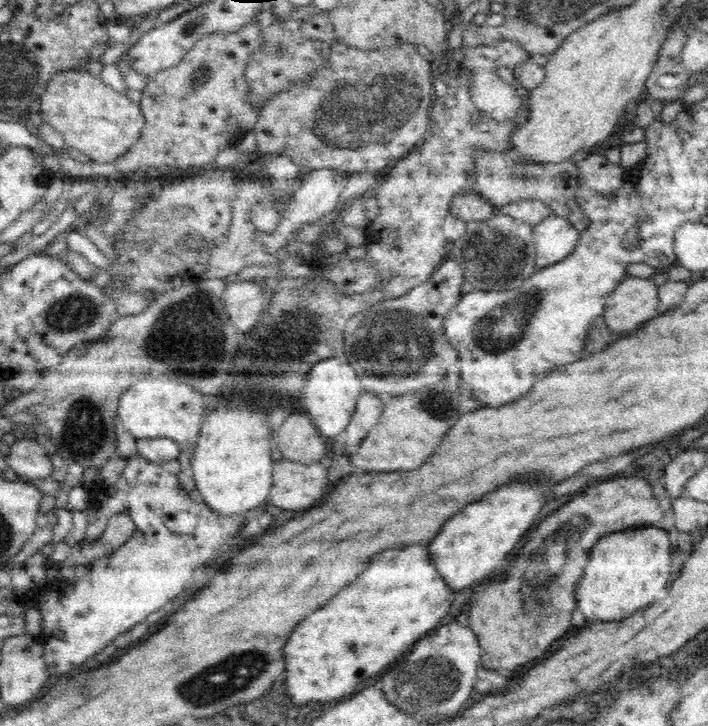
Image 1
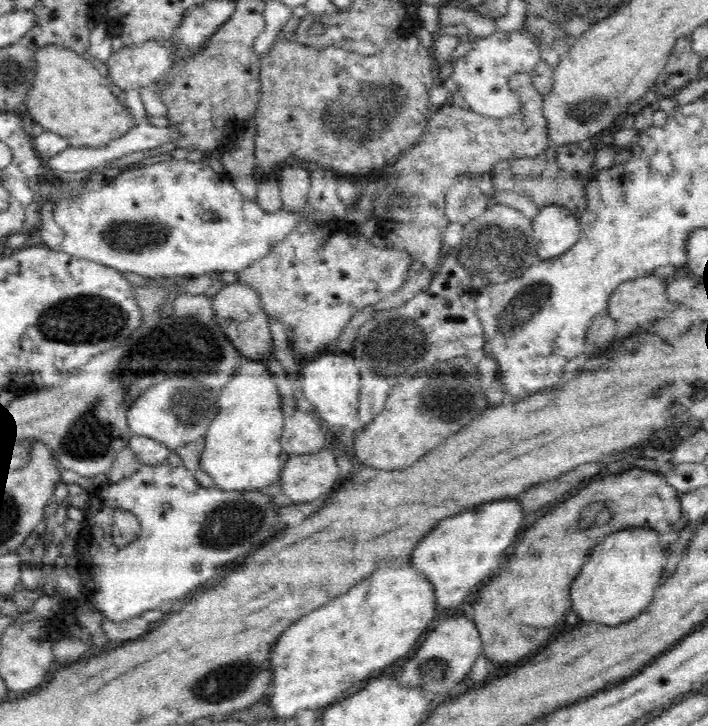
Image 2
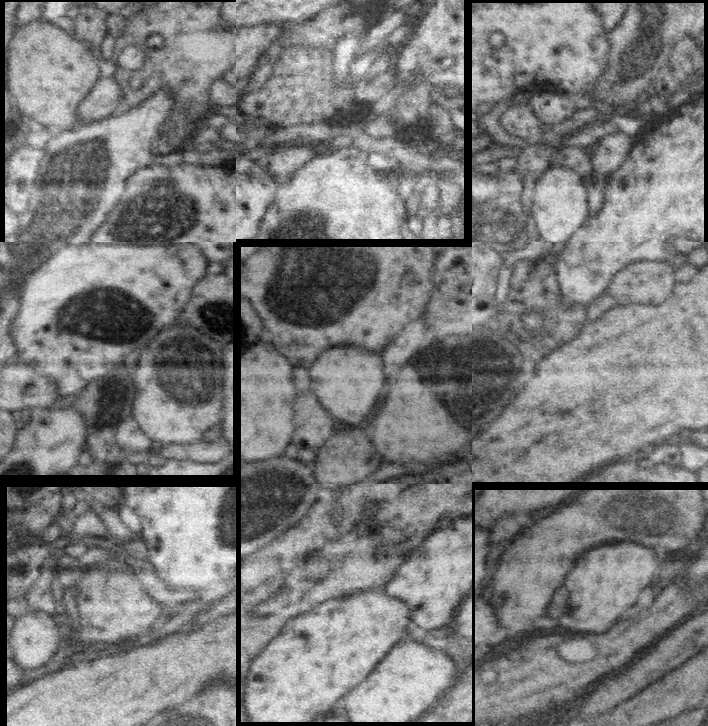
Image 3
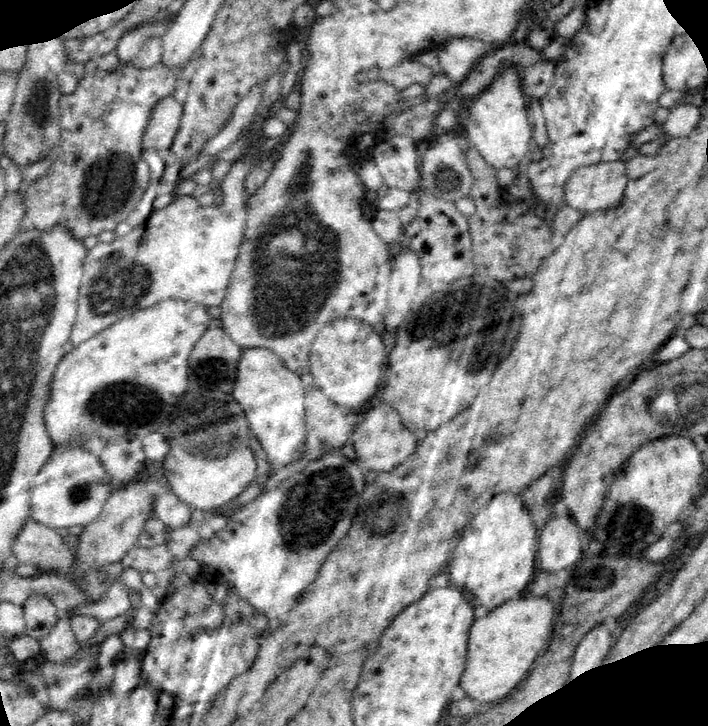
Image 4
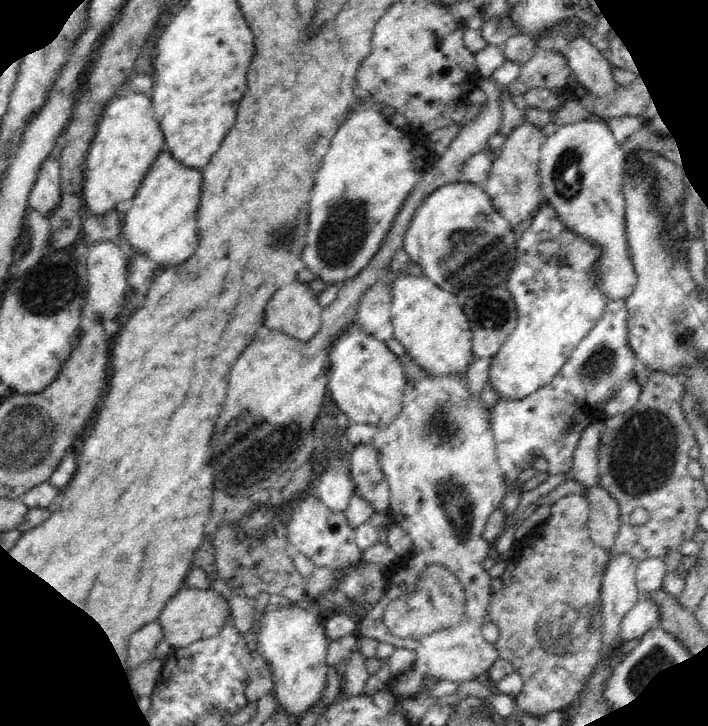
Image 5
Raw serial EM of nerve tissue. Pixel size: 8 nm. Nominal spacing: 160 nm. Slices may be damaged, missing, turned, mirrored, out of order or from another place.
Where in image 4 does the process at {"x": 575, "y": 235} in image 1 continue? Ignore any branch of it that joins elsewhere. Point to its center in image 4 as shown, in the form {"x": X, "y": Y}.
{"x": 499, "y": 126}

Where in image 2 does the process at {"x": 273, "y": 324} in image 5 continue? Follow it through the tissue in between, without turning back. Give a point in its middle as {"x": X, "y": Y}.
{"x": 305, "y": 477}

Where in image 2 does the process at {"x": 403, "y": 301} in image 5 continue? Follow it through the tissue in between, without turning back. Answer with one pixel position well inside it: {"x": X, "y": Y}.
{"x": 243, "y": 446}

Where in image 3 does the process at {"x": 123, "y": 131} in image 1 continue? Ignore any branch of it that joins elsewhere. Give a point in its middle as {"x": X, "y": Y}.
{"x": 50, "y": 73}

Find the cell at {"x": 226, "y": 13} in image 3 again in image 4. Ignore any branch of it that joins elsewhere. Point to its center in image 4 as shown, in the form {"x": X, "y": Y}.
{"x": 131, "y": 43}

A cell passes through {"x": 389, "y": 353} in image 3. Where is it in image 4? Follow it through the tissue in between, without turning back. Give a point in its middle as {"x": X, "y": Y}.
{"x": 407, "y": 275}

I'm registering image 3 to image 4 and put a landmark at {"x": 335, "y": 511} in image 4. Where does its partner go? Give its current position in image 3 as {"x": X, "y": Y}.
{"x": 292, "y": 491}

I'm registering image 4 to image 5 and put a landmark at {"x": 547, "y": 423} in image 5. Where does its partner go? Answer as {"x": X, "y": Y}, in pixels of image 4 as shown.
{"x": 190, "y": 246}

